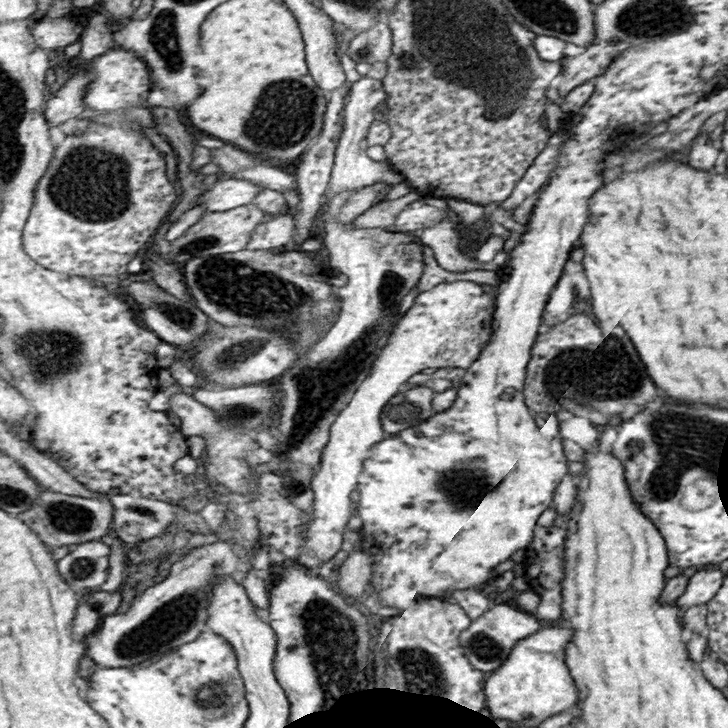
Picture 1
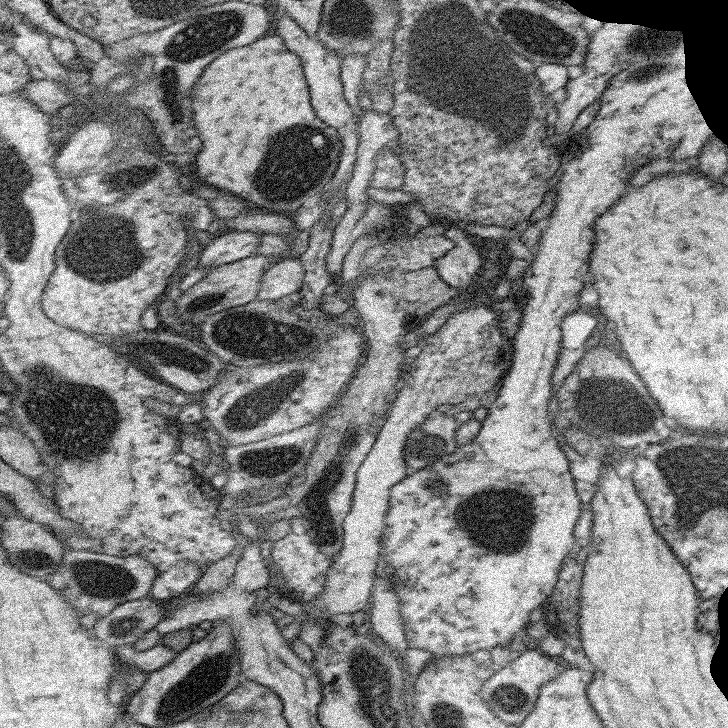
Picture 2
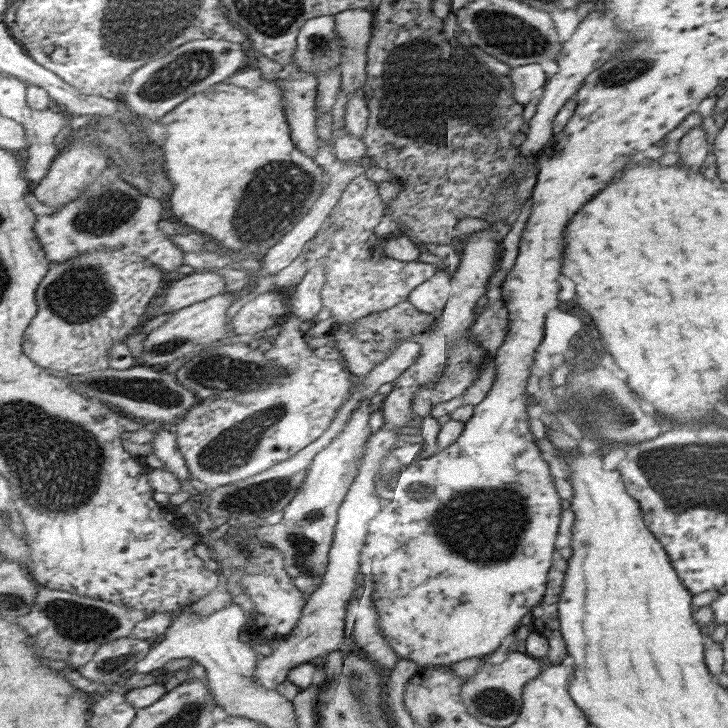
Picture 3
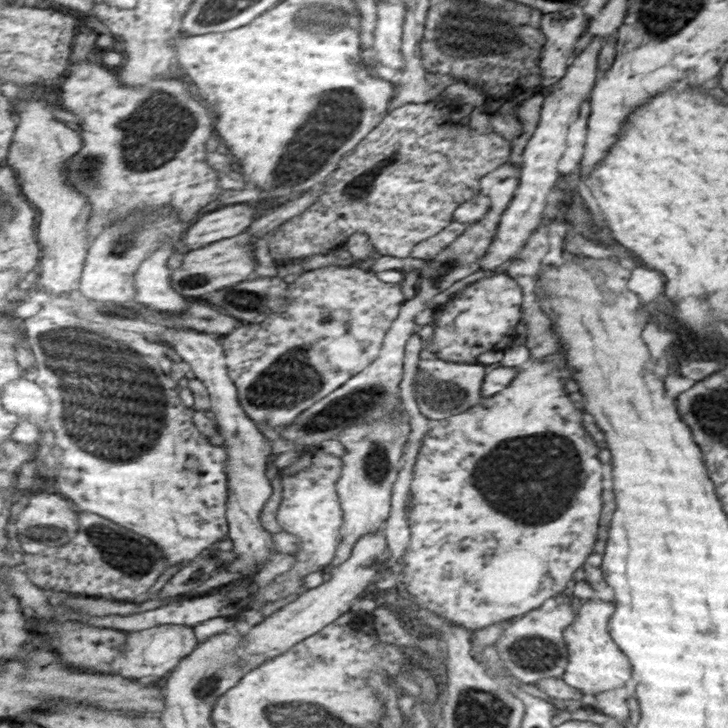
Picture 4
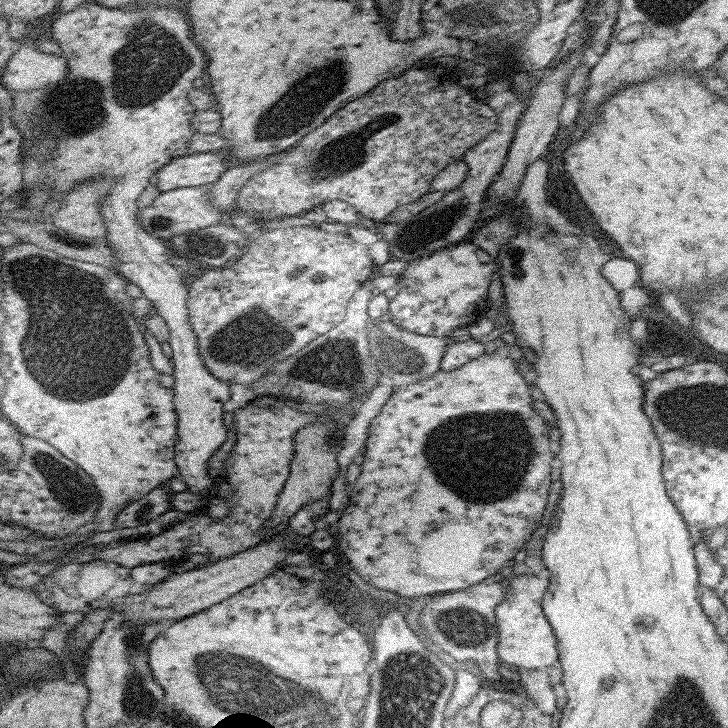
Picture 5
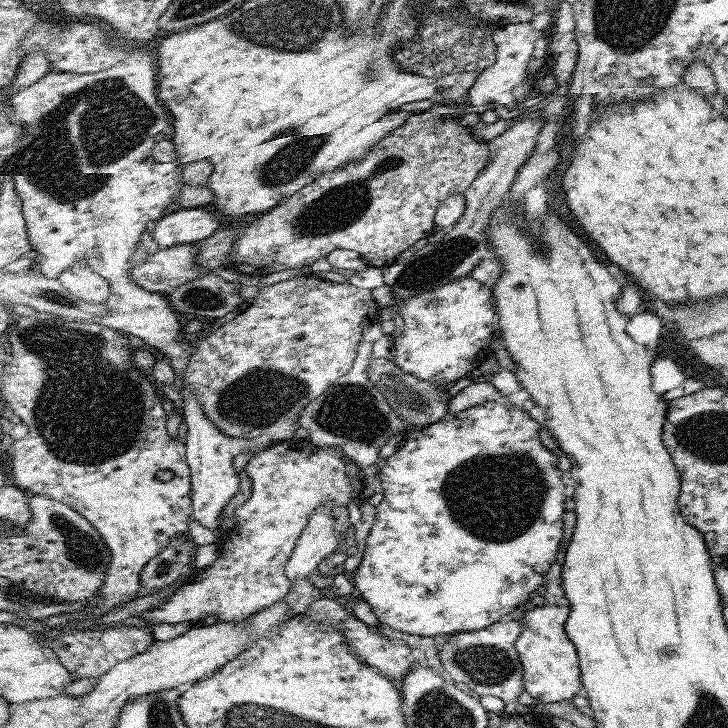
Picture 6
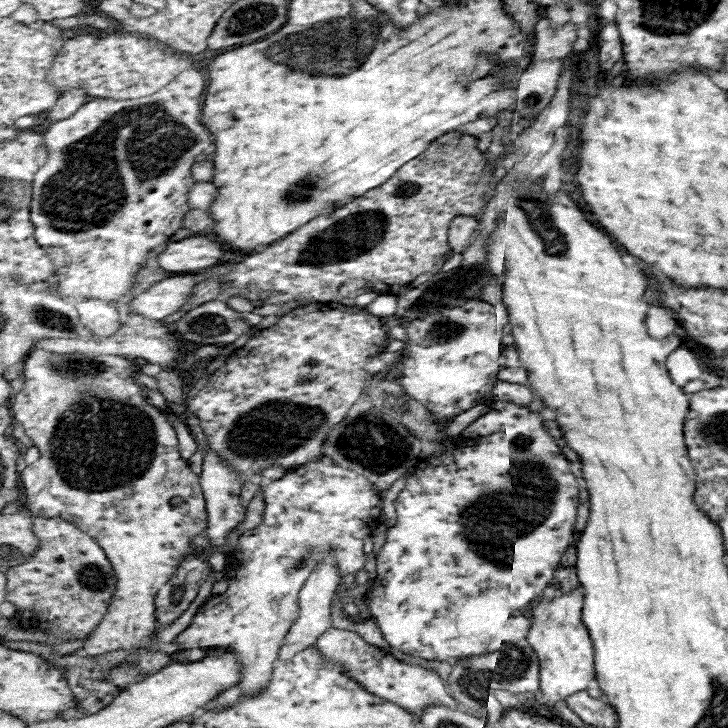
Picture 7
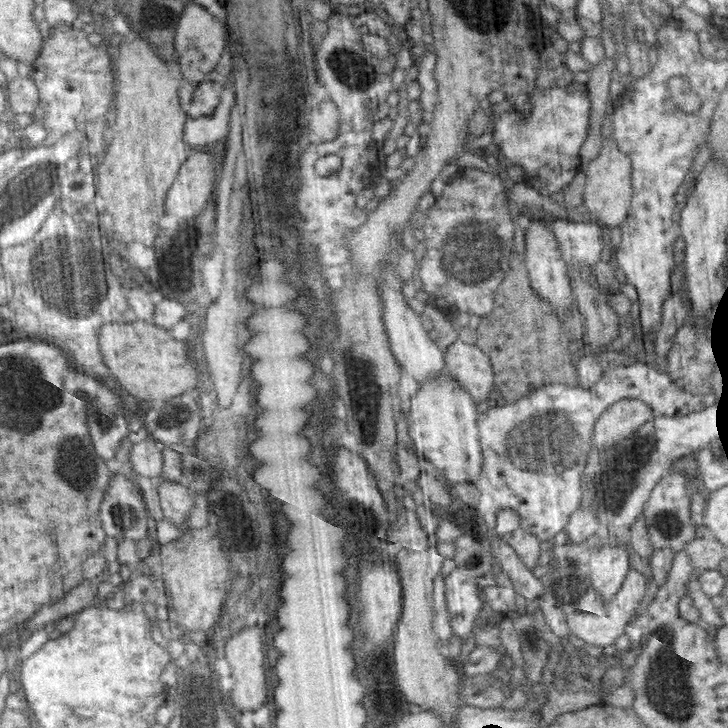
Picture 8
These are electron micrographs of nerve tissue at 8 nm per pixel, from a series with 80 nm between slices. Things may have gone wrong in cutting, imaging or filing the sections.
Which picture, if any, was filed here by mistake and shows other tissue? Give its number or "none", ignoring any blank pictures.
8

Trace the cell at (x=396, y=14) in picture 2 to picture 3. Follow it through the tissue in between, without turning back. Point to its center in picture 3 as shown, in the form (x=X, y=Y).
(x=320, y=49)

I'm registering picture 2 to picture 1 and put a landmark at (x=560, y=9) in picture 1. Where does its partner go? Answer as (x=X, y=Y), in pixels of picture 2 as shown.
(x=561, y=36)

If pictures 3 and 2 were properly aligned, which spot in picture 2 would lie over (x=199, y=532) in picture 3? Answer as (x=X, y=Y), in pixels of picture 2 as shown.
(x=217, y=495)

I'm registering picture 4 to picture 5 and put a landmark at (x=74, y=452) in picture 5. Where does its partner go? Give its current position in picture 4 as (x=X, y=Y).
(x=123, y=520)

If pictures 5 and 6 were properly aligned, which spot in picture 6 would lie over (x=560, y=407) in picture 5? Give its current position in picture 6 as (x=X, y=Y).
(x=574, y=440)

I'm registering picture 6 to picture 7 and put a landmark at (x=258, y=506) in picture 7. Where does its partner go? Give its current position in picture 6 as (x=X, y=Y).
(x=243, y=480)

